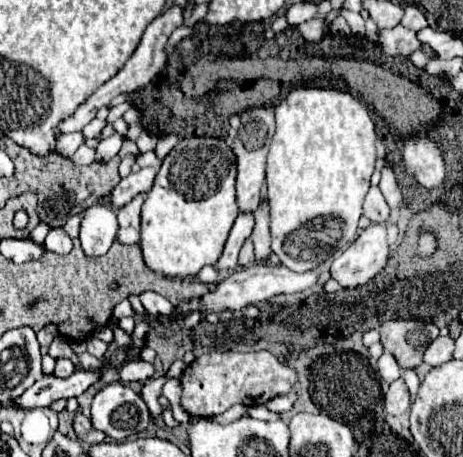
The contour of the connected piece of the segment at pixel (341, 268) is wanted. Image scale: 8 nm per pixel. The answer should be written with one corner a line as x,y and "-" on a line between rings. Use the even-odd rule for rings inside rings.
372,223
360,237
332,263
332,279
342,287
358,287
368,283
388,261
386,227

